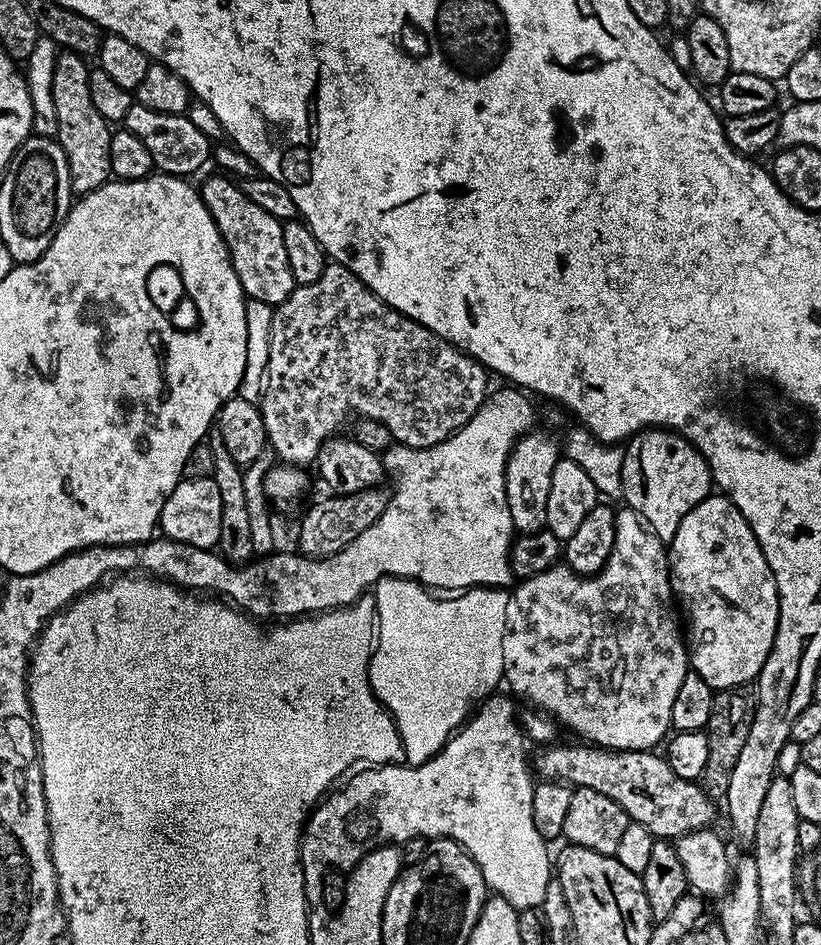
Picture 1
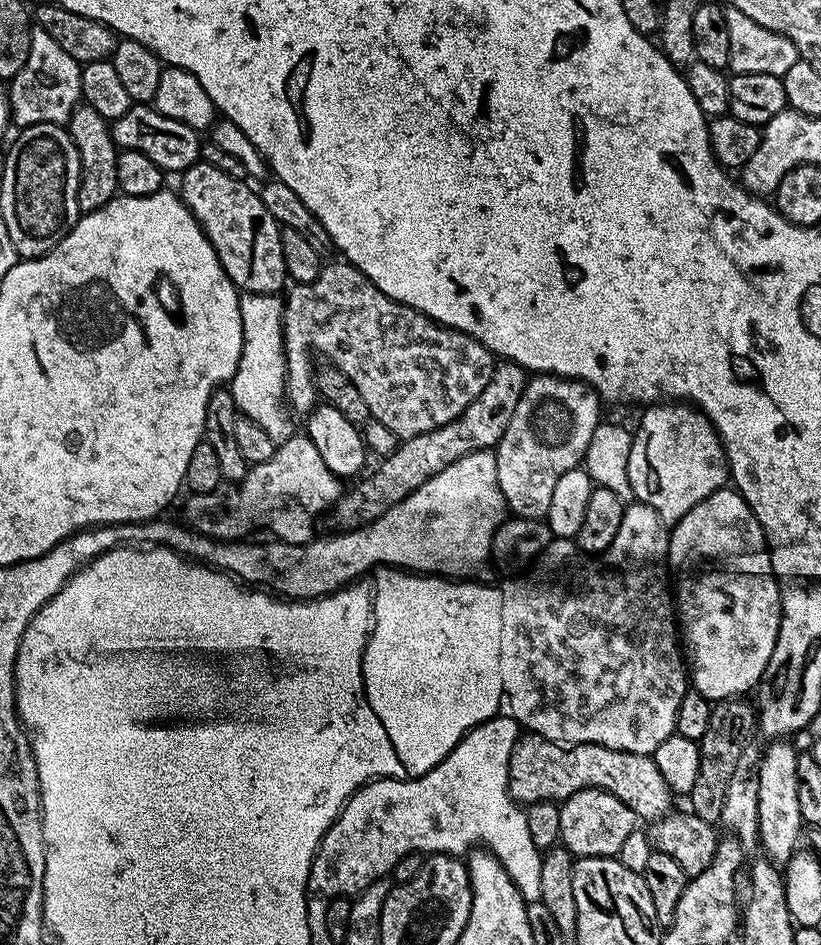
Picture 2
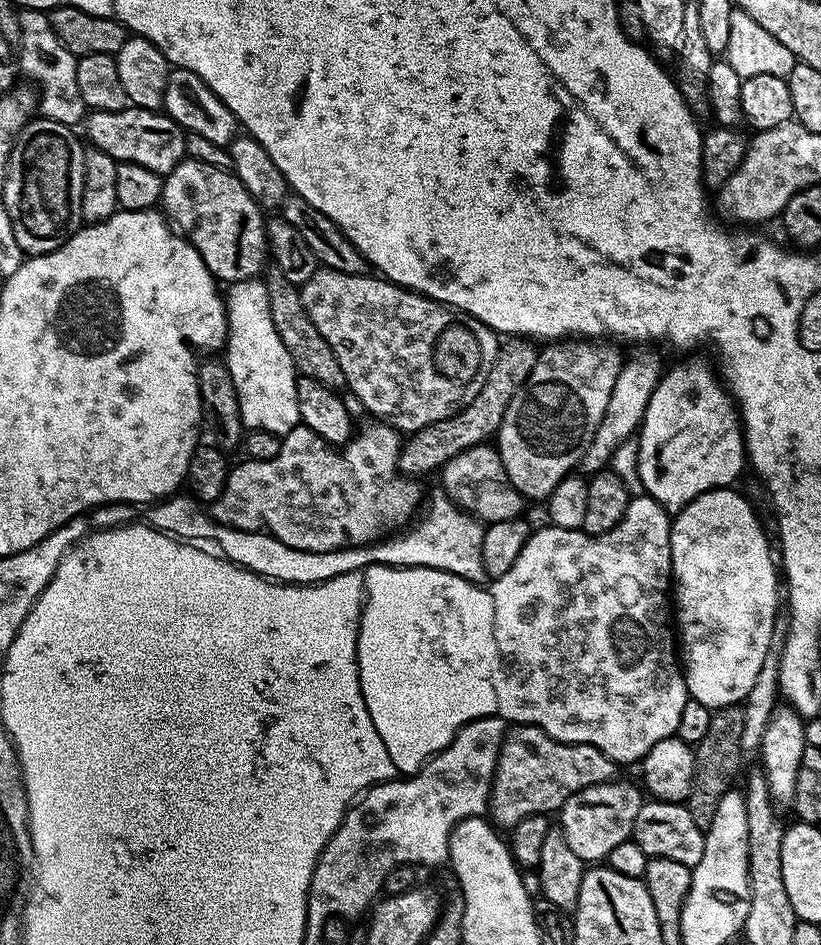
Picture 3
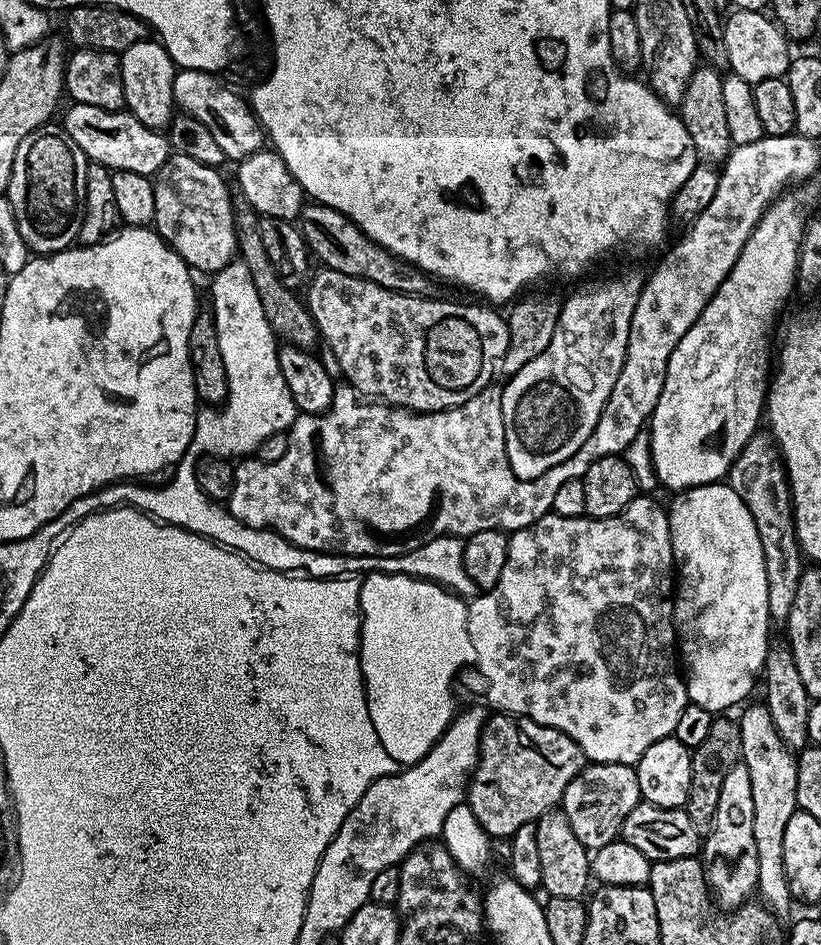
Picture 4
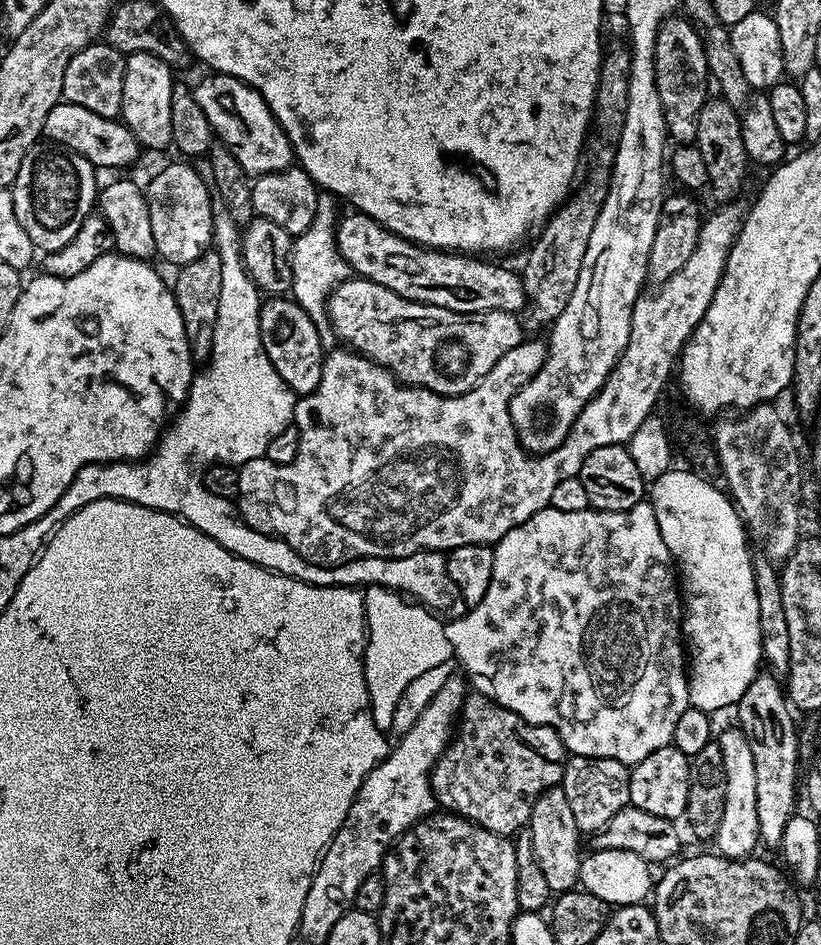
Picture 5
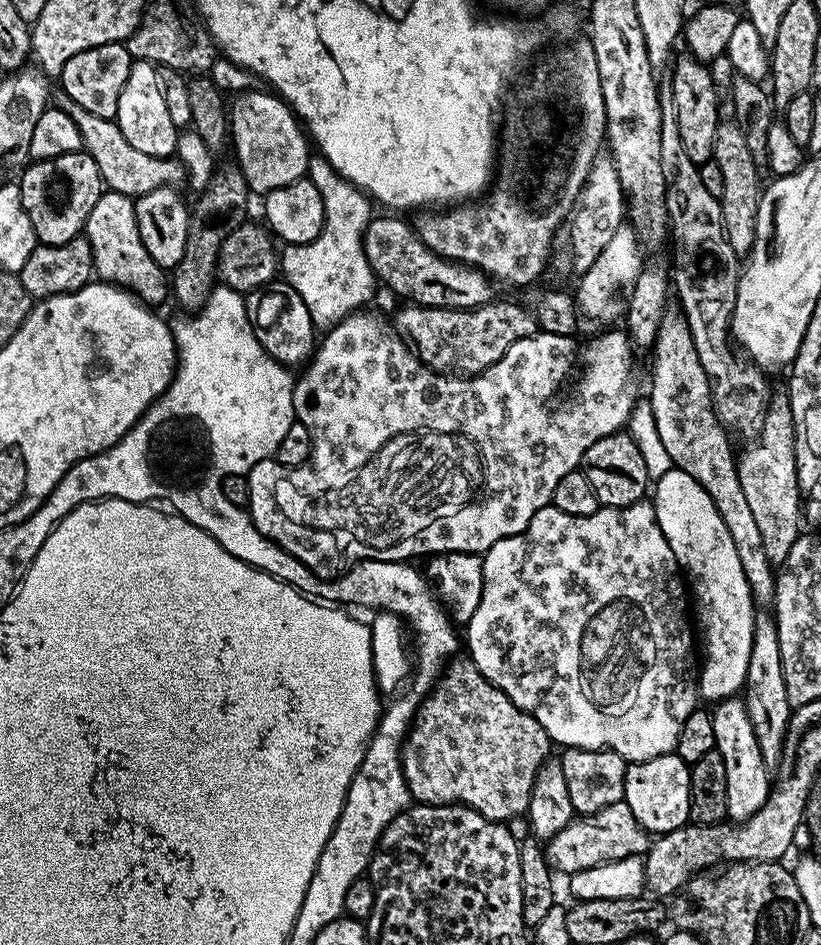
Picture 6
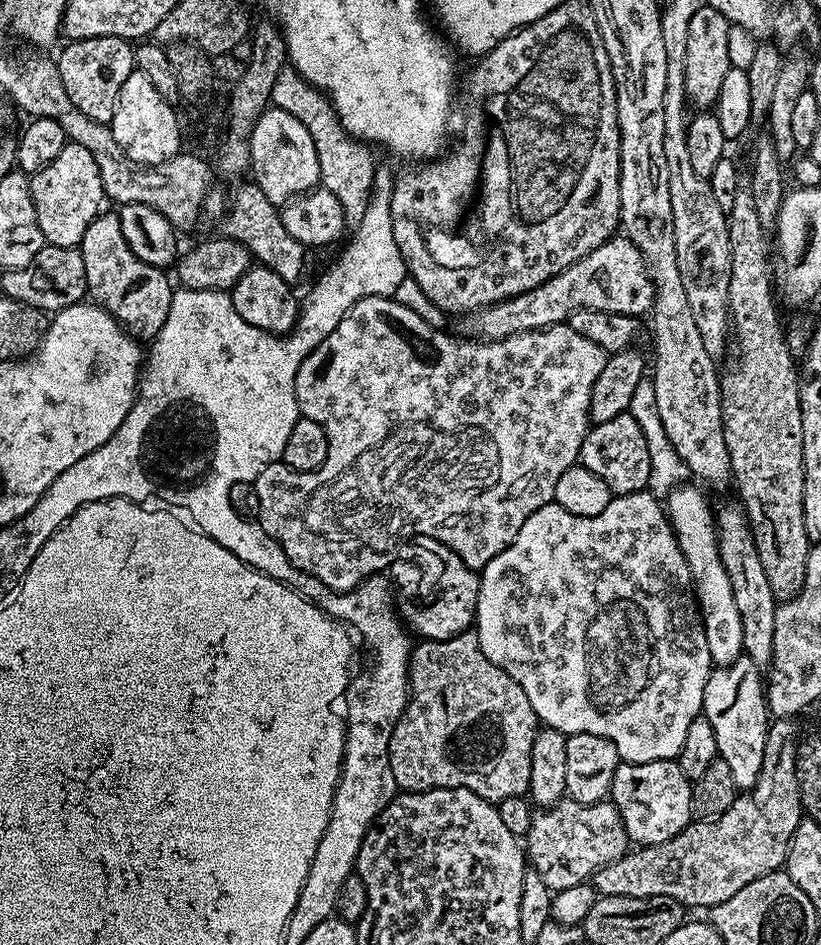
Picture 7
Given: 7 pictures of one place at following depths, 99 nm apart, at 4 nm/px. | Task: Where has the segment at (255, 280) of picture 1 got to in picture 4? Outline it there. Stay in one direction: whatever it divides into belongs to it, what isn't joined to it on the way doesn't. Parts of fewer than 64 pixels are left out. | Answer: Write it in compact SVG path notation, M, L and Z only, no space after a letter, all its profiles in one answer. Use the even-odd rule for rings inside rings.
M175 153L169 155L167 162L160 167L160 171L152 180L154 186L154 231L188 263L189 268L197 273L215 274L220 272L227 264L231 264L237 255L234 196L233 193L228 193L228 184L218 173L220 172L215 167L194 161L186 154Z

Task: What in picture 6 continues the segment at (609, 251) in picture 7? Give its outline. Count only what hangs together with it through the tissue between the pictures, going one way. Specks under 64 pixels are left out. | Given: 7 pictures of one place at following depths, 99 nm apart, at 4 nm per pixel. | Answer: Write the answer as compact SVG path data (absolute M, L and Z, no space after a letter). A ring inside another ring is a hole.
M499 300L483 304L481 308L404 306L408 308L397 314L395 327L414 345L421 362L435 372L478 374L498 362L514 342L532 336L538 330L535 316L523 303Z

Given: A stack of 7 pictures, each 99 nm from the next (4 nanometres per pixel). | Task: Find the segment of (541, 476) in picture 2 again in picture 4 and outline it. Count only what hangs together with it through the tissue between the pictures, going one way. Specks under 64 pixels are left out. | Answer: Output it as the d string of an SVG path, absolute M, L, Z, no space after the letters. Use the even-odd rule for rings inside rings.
M620 272L617 276L608 276L578 289L568 301L563 301L554 336L546 350L507 377L508 385L503 385L500 405L506 430L506 454L518 479L533 480L546 474L546 470L554 470L554 466L578 454L582 442L586 442L594 426L598 426L598 418L626 362L630 322L644 282L645 277L636 272Z

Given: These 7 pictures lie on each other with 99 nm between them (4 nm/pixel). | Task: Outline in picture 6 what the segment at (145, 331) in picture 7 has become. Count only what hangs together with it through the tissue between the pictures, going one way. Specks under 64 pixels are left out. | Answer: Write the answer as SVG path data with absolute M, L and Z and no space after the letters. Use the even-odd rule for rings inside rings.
M101 191L94 210L84 223L83 235L87 236L94 254L94 272L105 284L114 284L118 288L127 288L133 296L143 300L149 306L157 306L170 296L170 280L165 269L150 258L138 234L135 199L126 194Z

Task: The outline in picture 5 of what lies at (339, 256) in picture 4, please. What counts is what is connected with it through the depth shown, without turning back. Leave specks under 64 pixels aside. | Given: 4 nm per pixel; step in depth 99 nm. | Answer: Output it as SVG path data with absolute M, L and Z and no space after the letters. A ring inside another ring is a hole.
M355 210L349 211L349 216L341 215L336 225L336 245L338 250L342 254L342 258L348 263L349 269L359 279L369 280L370 282L378 282L378 286L386 286L386 290L394 290L394 294L398 294L402 298L407 300L413 300L414 302L422 302L423 304L429 304L430 306L442 306L446 310L454 310L455 312L461 312L462 314L474 314L475 312L510 312L513 314L520 314L525 311L526 308L526 297L523 290L523 282L521 280L521 273L514 270L511 272L508 268L503 268L500 264L491 264L491 259L488 258L477 258L472 254L465 254L463 252L446 252L438 248L424 248L420 244L410 242L406 238L402 238L398 234L394 234L390 230L386 230L378 223L374 218L370 218L364 212L358 212Z

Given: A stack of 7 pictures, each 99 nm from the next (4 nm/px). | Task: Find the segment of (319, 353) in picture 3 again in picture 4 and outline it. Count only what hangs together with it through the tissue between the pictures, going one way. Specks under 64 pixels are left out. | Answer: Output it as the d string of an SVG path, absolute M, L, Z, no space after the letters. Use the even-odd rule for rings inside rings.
M241 194L233 199L233 208L235 210L237 253L247 270L250 271L251 281L254 283L258 298L261 299L262 312L267 322L270 323L273 333L291 347L313 349L320 340L316 324L303 299L301 297L299 299L293 289L285 286L280 275L274 270L274 264L270 261L270 256L262 241L261 217Z

